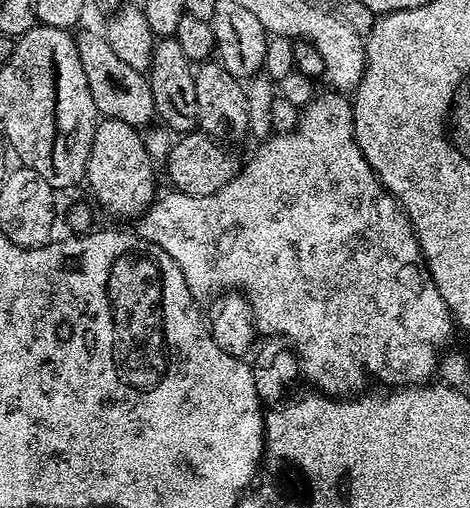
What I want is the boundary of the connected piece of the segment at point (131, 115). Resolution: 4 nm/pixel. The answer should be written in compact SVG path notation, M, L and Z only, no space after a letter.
M90 29L81 31L75 34L76 46L97 114L107 120L130 123L139 129L149 126L155 118L155 109L147 76L118 58L105 34Z

